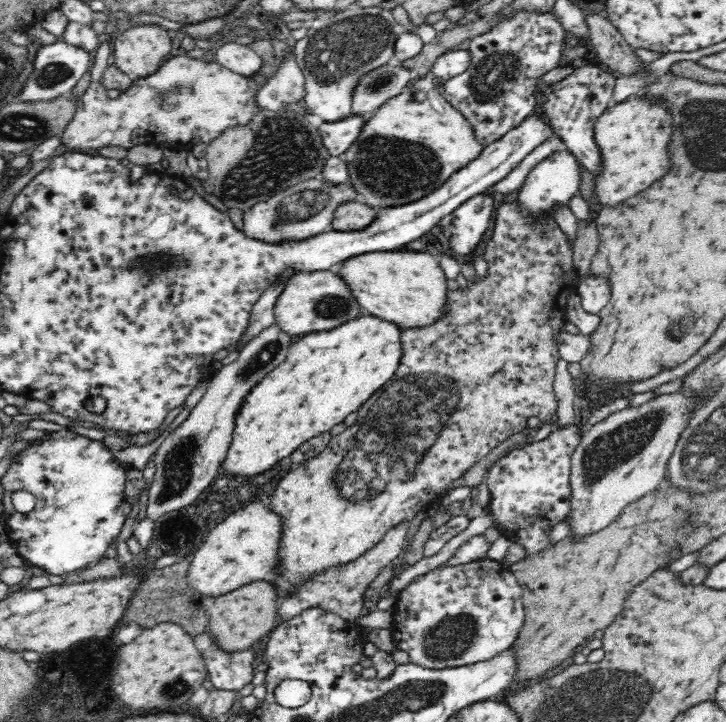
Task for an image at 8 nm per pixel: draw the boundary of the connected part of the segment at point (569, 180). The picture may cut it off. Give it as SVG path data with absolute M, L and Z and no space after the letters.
M567 148L557 150L536 164L526 175L526 180L518 189L518 205L528 217L552 221L556 210L569 206L570 200L576 194L580 194L580 182L582 182L580 161Z

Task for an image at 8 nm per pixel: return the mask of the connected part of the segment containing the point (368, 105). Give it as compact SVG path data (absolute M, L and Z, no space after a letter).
M392 56L388 64L370 69L360 78L352 94L352 114L369 116L384 102L398 96L409 84L412 84L410 70Z

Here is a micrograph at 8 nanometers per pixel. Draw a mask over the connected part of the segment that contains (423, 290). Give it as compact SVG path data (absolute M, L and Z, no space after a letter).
M421 251L367 252L348 258L338 273L363 310L394 323L400 330L424 328L446 314L447 278L439 258Z

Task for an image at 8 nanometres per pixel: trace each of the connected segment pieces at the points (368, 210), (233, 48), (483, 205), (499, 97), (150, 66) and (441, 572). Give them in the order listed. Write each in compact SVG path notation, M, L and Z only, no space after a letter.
M359 200L340 204L333 213L332 227L339 232L360 231L367 228L376 219L376 210Z
M230 41L217 46L216 61L236 74L251 76L263 67L263 58L246 41Z
M477 194L460 205L457 210L442 218L440 228L450 231L449 247L455 256L468 256L478 248L486 230L490 228L494 198L492 194Z
M552 10L545 13L516 11L511 17L500 19L487 33L466 42L470 53L469 66L462 74L447 80L442 93L470 121L476 139L485 147L534 112L540 78L559 67L567 41L577 44L578 38L558 23Z
M134 22L114 42L114 65L134 79L158 72L172 48L170 36L158 24Z
M475 560L473 563L446 565L417 576L394 600L392 636L396 646L409 656L410 663L422 668L465 667L494 658L511 648L525 621L522 589L501 561Z

